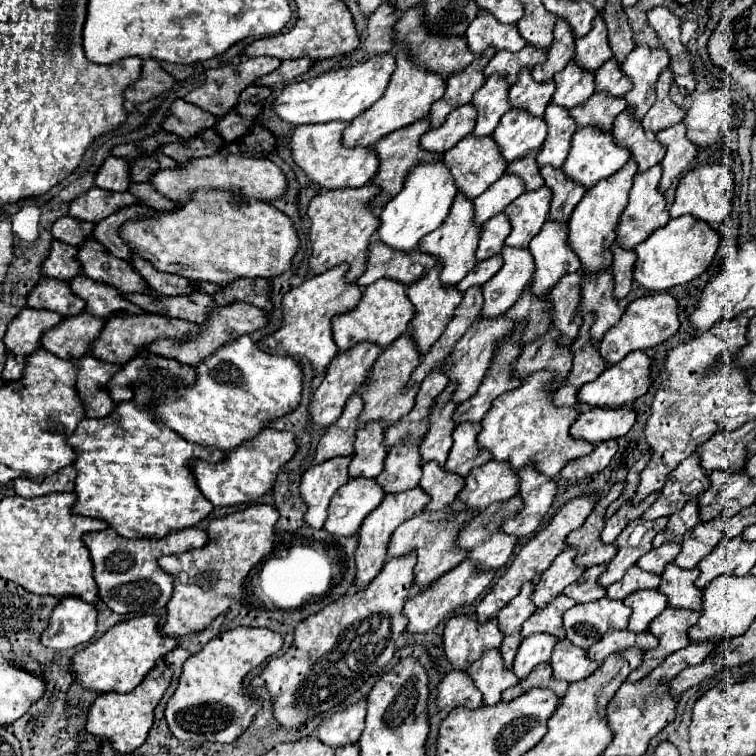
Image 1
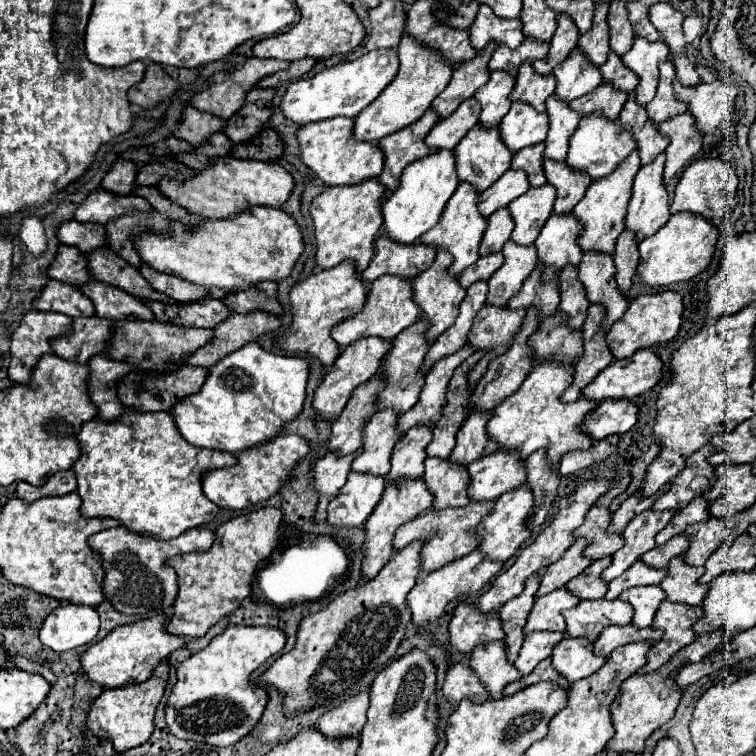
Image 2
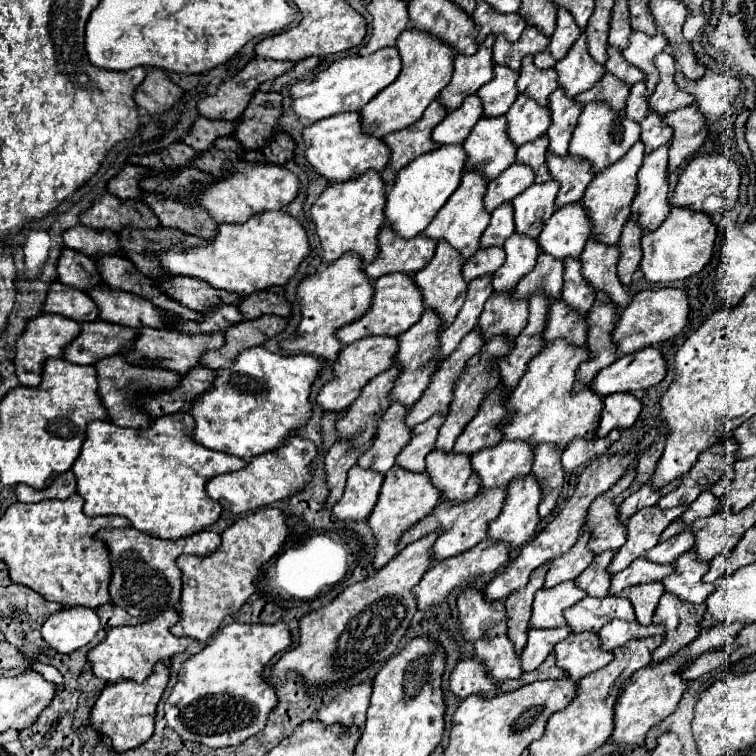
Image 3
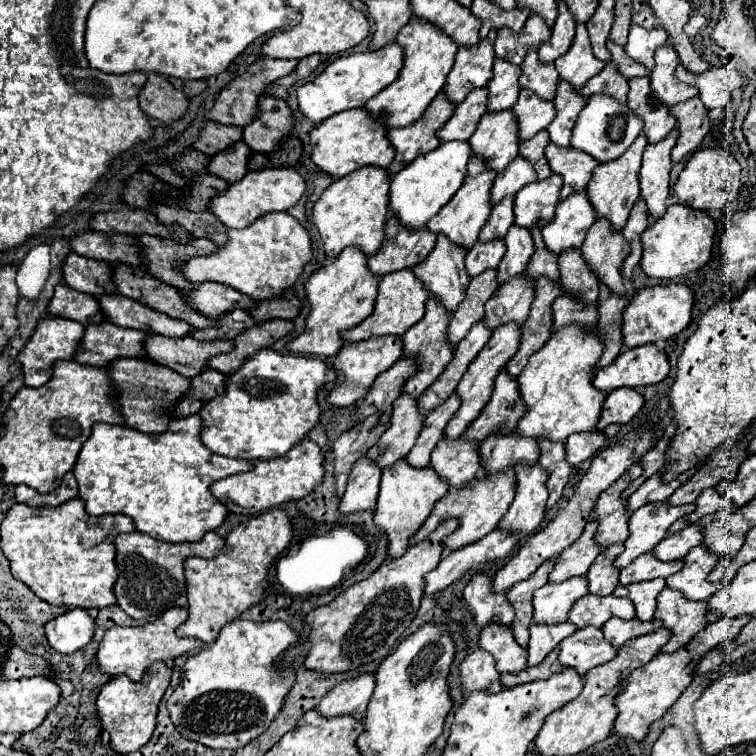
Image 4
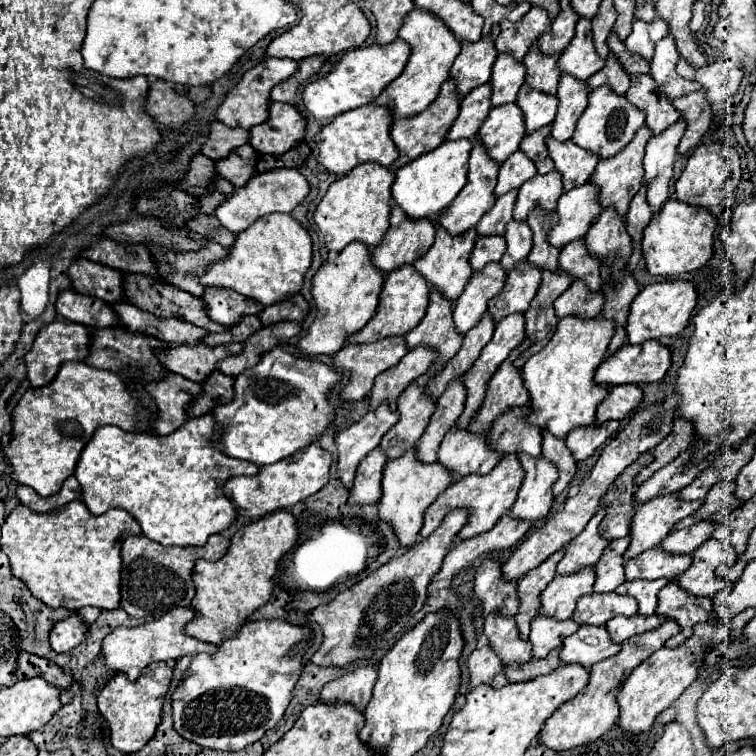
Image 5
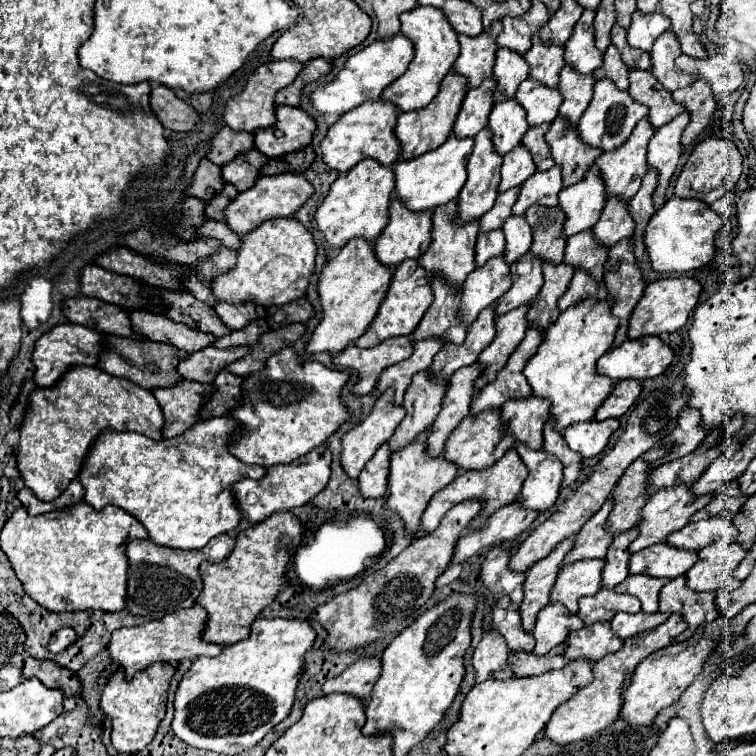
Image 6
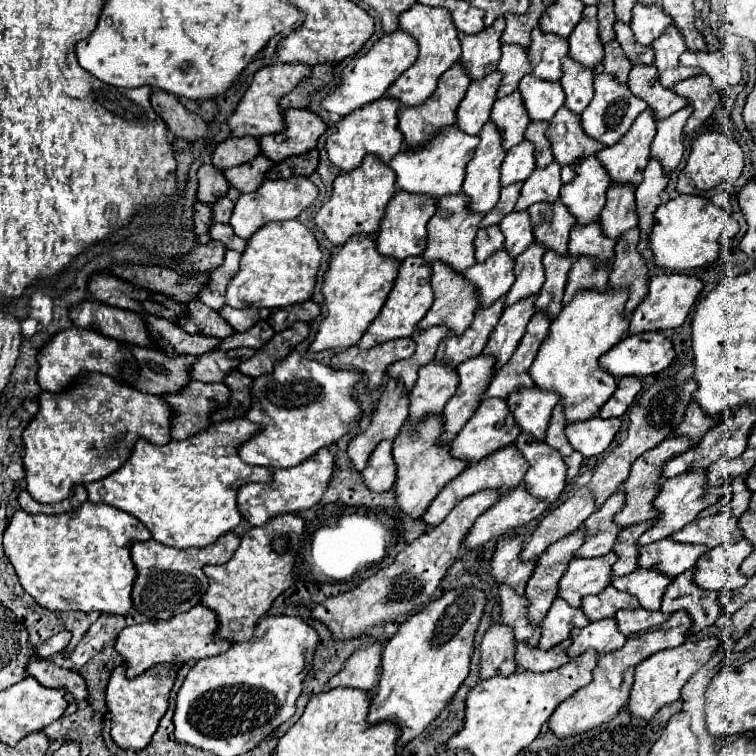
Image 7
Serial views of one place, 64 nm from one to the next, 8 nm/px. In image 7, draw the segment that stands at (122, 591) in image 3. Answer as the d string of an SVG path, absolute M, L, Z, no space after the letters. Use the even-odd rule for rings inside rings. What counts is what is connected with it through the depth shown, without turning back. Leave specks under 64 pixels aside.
M234 532L220 536L218 542L204 548L170 548L156 540L136 542L132 546L132 560L138 568L138 578L132 590L134 610L140 614L150 614L152 620L168 620L176 614L188 612L208 590L208 578L202 568L206 564L226 564L238 546L240 536Z

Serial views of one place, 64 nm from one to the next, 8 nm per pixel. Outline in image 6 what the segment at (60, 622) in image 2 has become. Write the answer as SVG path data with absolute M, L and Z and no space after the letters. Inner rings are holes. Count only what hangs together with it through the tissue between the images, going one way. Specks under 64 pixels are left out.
M62 628L62 630L58 630L52 638L50 638L50 642L48 642L48 652L52 652L52 654L58 654L58 652L62 652L62 650L66 650L70 644L74 644L76 642L76 632L72 630L72 628Z

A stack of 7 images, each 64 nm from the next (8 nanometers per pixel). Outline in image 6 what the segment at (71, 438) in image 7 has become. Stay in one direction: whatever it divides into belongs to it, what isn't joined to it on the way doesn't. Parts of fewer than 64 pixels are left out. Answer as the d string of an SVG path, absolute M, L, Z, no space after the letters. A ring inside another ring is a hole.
M74 366L56 386L32 392L28 414L20 426L18 470L38 500L52 502L78 478L94 440L104 430L138 432L152 440L164 440L162 428L164 414L152 392L100 368Z

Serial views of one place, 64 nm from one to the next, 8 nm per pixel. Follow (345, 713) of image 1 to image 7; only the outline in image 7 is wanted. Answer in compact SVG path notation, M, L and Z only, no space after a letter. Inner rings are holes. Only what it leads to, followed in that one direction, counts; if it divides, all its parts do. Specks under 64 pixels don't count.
M372 642L358 648L344 664L344 668L330 678L328 688L348 686L348 688L362 688L372 690L380 682L380 652L382 644Z

